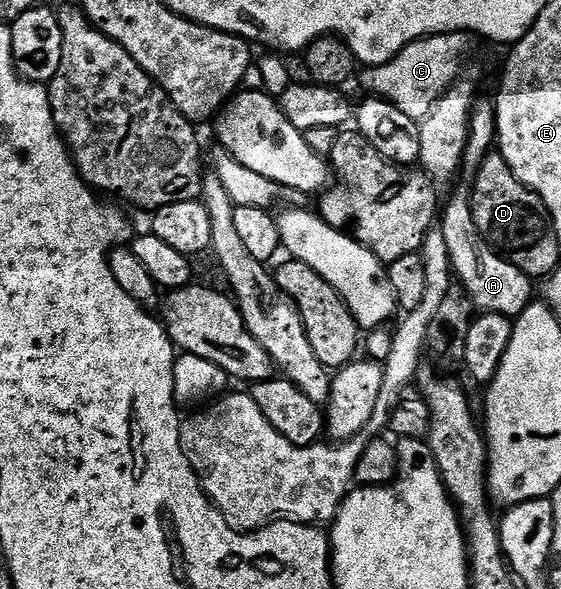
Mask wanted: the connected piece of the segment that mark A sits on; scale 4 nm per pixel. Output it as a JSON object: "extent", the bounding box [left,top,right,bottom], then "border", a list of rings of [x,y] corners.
{"extent":[439,183,535,318],"border":[[[468,183],[459,185],[454,190],[453,197],[446,204],[444,201],[443,211],[439,216],[439,230],[447,242],[447,254],[456,283],[478,313],[494,312],[516,318],[524,308],[529,307],[535,296],[534,281],[523,274],[519,266],[507,262],[497,249],[485,241],[473,213]]]}

